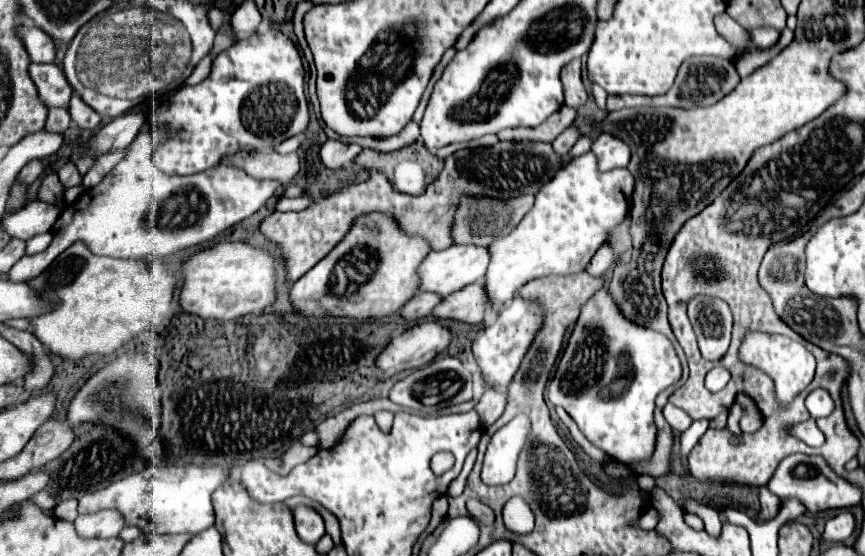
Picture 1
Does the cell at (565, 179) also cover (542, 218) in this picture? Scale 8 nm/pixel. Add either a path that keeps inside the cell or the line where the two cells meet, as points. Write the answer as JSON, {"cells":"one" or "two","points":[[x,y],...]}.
{"cells":"one","points":[[555,199]]}

